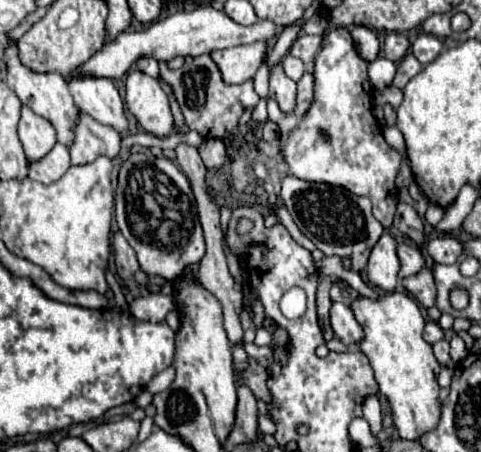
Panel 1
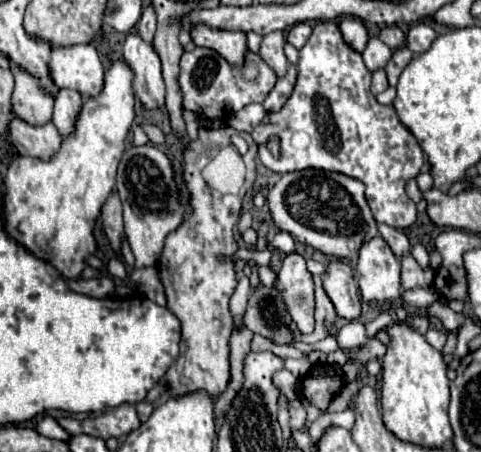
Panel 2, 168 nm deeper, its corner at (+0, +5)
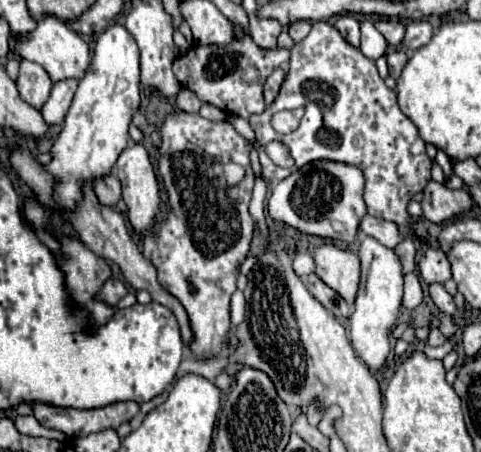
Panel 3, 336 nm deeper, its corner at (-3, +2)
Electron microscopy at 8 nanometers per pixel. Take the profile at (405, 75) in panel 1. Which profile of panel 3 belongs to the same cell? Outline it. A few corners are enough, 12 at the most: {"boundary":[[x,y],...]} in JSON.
{"boundary":[[402,50],[390,52],[388,58],[390,76],[398,78],[408,62]]}

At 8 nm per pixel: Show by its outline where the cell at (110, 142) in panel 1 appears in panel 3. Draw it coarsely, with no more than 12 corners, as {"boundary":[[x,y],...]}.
{"boundary":[[78,82],[54,84],[42,108],[46,124],[60,124],[72,104]]}

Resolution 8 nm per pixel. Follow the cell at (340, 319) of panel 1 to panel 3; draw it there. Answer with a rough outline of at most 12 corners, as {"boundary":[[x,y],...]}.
{"boundary":[[334,244],[314,252],[316,274],[348,304],[360,282],[360,260]]}

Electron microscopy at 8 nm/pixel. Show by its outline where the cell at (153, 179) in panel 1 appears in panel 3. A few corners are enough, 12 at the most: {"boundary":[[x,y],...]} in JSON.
{"boundary":[[142,144],[116,166],[128,220],[148,234],[158,214],[158,180]]}

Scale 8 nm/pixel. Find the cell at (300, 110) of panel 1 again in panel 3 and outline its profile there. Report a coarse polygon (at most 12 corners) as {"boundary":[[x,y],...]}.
{"boundary":[[282,68],[276,70],[264,82],[264,100],[268,106],[278,96],[284,82]]}

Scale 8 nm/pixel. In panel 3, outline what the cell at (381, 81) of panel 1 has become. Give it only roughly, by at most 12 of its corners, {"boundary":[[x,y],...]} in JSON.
{"boundary":[[368,20],[360,22],[360,50],[378,60],[386,54],[384,36]]}

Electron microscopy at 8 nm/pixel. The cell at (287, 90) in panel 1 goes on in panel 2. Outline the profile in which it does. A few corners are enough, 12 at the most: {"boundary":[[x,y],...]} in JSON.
{"boundary":[[283,33],[263,37],[261,59],[281,77],[287,69]]}

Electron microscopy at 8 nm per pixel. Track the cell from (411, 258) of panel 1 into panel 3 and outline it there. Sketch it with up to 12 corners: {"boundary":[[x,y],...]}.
{"boundary":[[364,214],[360,232],[394,248],[402,240],[396,224]]}

